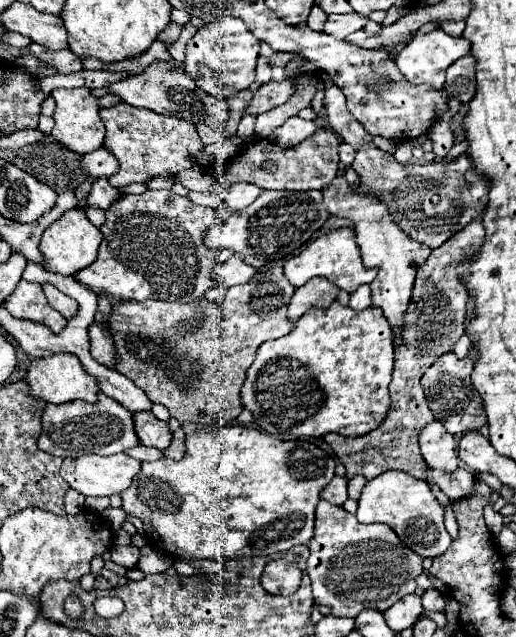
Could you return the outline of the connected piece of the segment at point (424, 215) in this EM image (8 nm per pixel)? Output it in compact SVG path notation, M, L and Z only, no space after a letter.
M369 143L369 145L363 145L357 151L357 157L355 157L351 167L361 177L359 191L377 193L377 197L385 205L389 205L397 225L403 227L403 231L409 237L413 237L419 243L429 245L431 249L437 249L437 245L443 245L443 241L447 241L459 229L467 227L483 211L483 205L487 205L487 181L483 181L483 177L475 177L475 173L471 173L471 161L467 161L467 153L461 153L453 161L441 159L441 163L433 161L433 163L407 163L407 165L401 165L393 159L393 155L383 153L373 143Z

